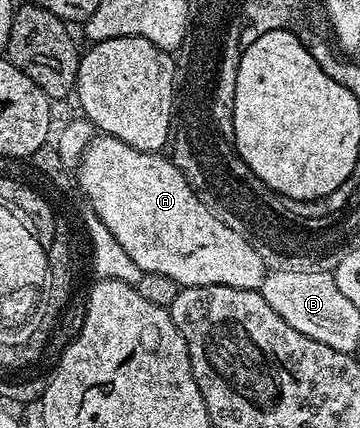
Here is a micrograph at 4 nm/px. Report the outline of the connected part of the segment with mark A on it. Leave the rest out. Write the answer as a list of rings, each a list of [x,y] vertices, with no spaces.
[[[101,135],[88,149],[88,157],[82,158],[82,188],[88,189],[88,197],[96,201],[96,209],[108,225],[112,225],[114,239],[122,243],[122,251],[138,263],[143,273],[166,275],[181,287],[190,285],[221,285],[239,289],[259,290],[264,281],[266,266],[264,257],[247,241],[244,233],[232,230],[216,218],[199,201],[171,156],[163,152],[147,153],[114,139]]]

